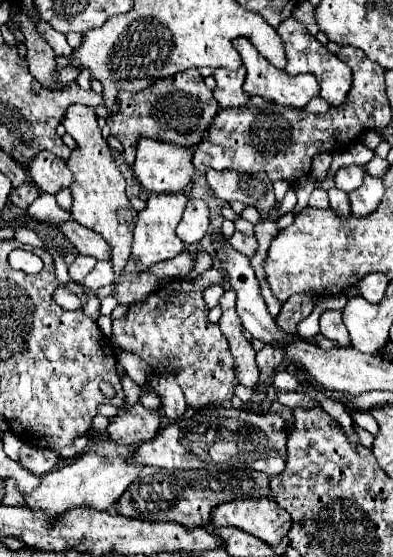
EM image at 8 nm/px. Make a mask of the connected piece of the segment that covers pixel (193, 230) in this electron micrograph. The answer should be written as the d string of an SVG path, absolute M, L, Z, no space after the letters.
M197 198L197 200L189 200L185 210L183 210L183 218L177 224L177 236L185 242L185 244L197 244L209 228L209 208L207 202Z

